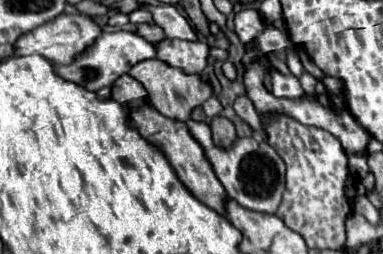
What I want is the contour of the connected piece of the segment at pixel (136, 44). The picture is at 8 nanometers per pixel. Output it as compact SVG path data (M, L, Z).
M105 31L97 37L93 45L89 45L89 49L85 49L85 53L81 53L81 57L73 57L69 65L53 65L53 69L61 79L73 81L75 85L81 85L95 93L101 87L113 85L115 79L127 73L135 63L143 59L153 59L153 57L155 57L155 47L143 37L139 37L137 33L131 33L131 31L109 31L107 33Z

